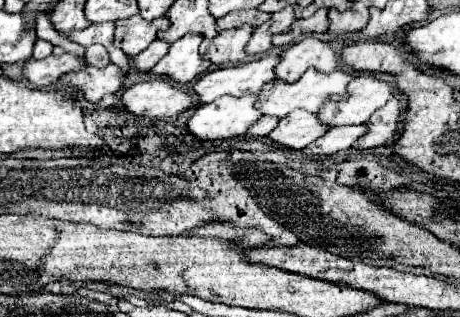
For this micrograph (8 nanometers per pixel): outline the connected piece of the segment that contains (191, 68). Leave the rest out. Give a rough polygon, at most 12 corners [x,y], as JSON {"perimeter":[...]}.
{"perimeter":[[184,36],[150,70],[188,84],[210,70],[200,58],[202,36]]}

